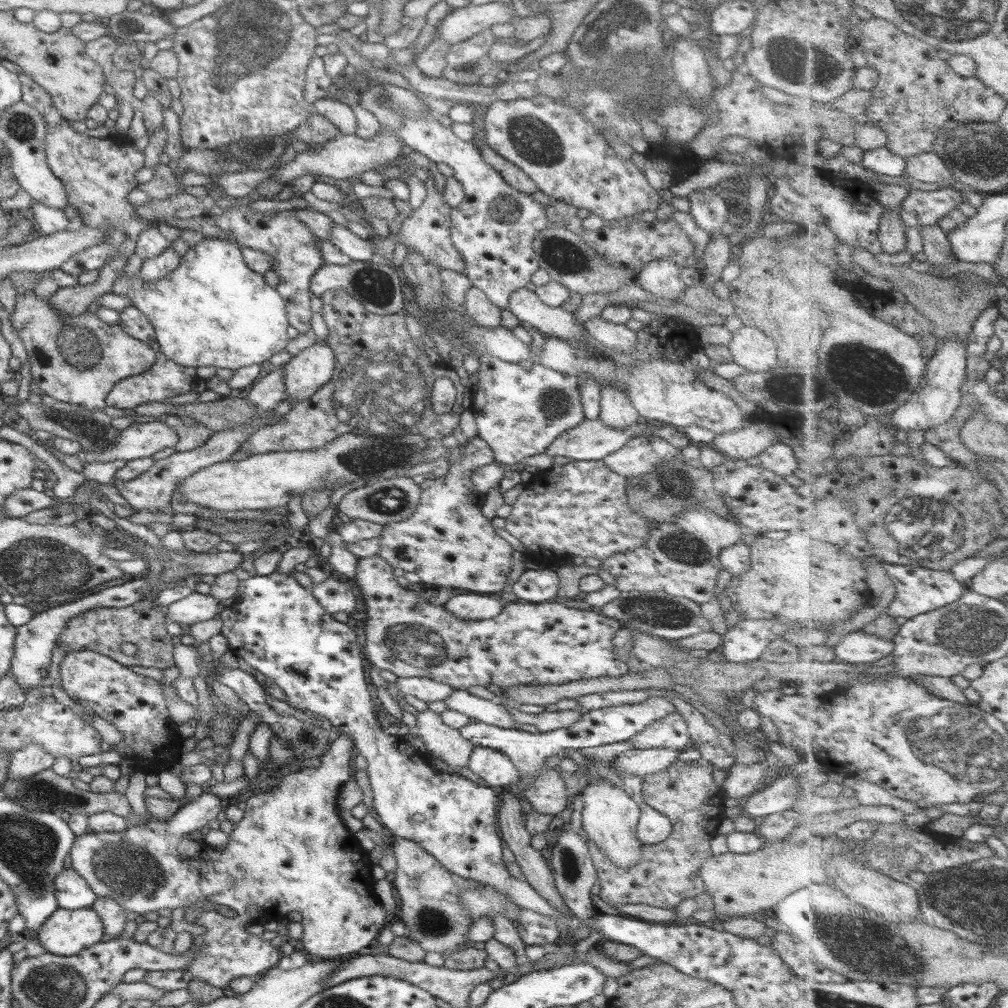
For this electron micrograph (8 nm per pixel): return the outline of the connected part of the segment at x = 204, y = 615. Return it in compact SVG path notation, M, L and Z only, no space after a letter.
M192 591L185 598L180 598L177 602L172 602L167 606L165 618L175 621L177 624L190 626L195 622L209 620L217 614L217 603L211 595L200 594Z

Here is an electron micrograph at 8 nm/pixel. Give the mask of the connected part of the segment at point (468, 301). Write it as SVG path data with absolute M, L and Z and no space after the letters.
M471 287L465 292L462 306L465 309L465 317L474 325L485 328L497 328L500 325L500 309L477 288Z

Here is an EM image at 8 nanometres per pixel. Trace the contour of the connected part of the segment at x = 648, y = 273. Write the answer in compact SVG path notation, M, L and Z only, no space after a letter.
M667 259L653 260L637 273L639 287L653 299L677 299L686 288L679 279L680 271Z

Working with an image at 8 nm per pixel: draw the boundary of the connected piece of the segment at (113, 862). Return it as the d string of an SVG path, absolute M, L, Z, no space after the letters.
M339 736L337 737L330 745L326 753L321 756L321 764L317 768L301 768L298 772L293 772L287 775L275 776L275 779L278 780L278 784L271 791L263 794L257 794L256 796L252 795L244 803L245 810L243 810L242 818L234 823L231 833L228 834L228 841L225 847L219 849L210 847L205 844L203 841L195 841L187 839L185 835L189 833L194 833L199 830L205 824L215 821L217 813L220 811L220 799L215 794L205 791L201 795L195 797L191 802L179 804L179 808L175 814L171 815L171 818L150 818L147 816L147 822L141 825L129 825L125 830L121 832L87 832L81 834L73 839L70 852L69 860L71 862L71 869L75 870L76 874L79 874L81 878L90 886L90 889L96 894L97 897L111 897L125 912L136 912L137 914L142 915L146 912L153 912L161 909L181 909L186 910L187 907L197 900L209 900L213 904L219 904L219 906L225 906L229 910L235 912L235 916L225 917L223 914L220 914L218 911L209 910L201 913L197 919L192 924L201 925L205 927L205 934L200 937L192 938L192 946L194 948L194 956L192 956L192 961L190 966L188 966L187 971L190 974L191 979L201 979L205 982L208 982L211 986L217 988L228 988L227 984L233 978L239 976L248 976L252 977L255 975L262 975L266 970L273 968L278 963L278 960L281 957L281 952L279 947L273 947L269 944L269 941L264 941L260 939L260 936L252 935L245 932L243 925L245 923L249 924L264 924L270 920L279 920L286 916L291 910L299 912L302 915L300 923L302 924L302 941L303 950L307 952L312 960L331 960L331 959L346 959L350 956L355 956L360 954L363 951L366 951L371 944L373 944L374 938L377 936L379 930L383 926L389 923L386 912L383 910L383 907L380 905L378 898L372 890L374 881L371 877L371 867L372 864L367 859L368 853L365 852L355 840L353 834L351 834L339 820L336 807L336 795L340 791L341 786L352 777L349 776L349 768L351 767L349 763L349 758L351 758L351 750L353 743L351 739L347 737Z

